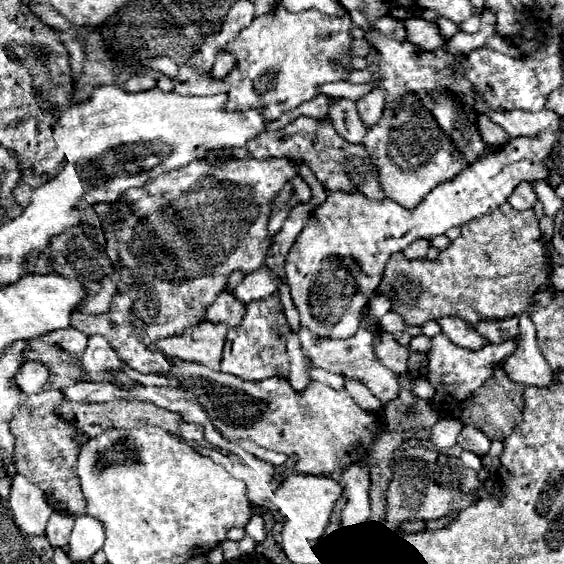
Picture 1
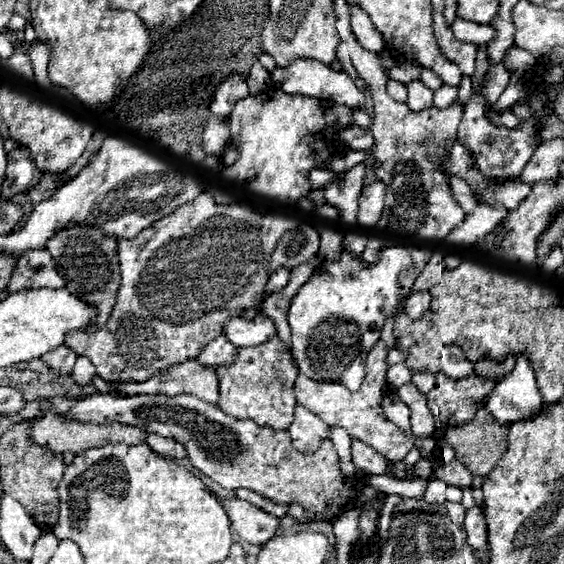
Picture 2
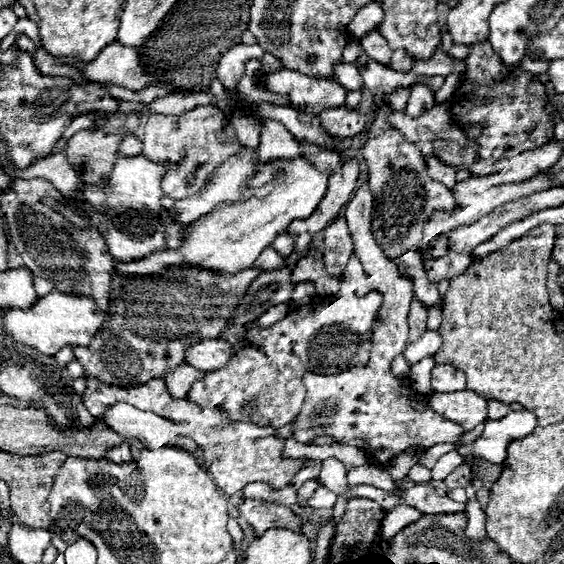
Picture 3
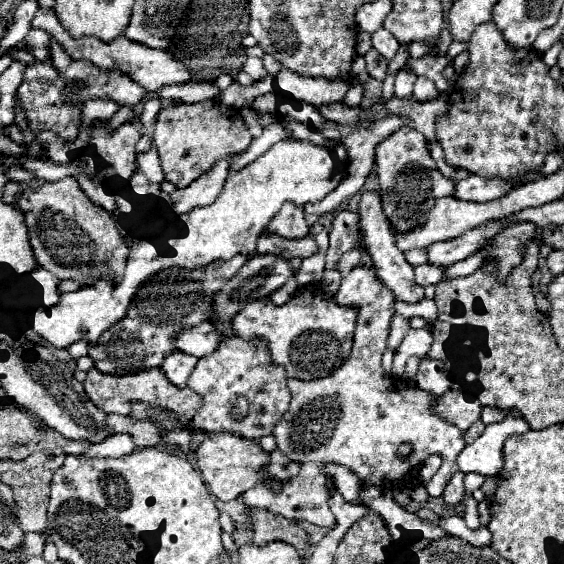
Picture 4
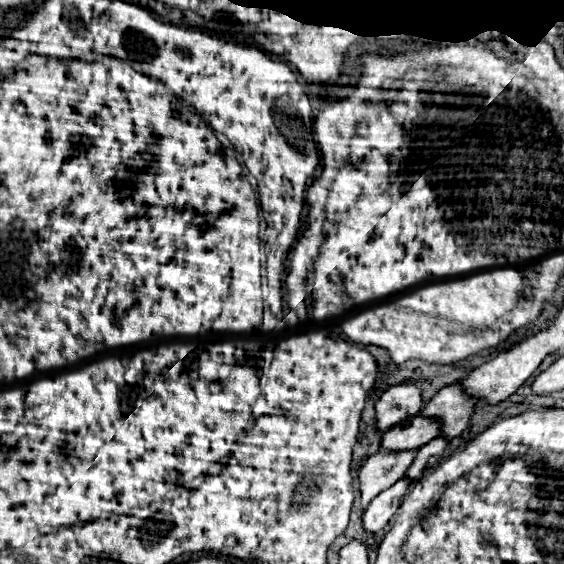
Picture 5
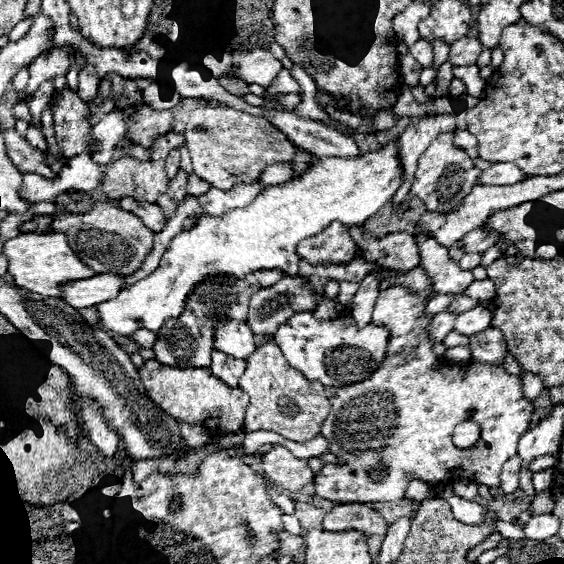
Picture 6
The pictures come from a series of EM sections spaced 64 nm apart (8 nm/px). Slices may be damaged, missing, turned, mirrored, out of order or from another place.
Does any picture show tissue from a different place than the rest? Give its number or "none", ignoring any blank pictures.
5

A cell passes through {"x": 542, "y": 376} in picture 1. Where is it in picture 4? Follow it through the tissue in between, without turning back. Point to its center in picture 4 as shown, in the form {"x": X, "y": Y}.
{"x": 484, "y": 455}

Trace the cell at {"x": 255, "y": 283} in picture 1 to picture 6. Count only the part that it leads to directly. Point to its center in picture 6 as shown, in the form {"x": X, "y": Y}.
{"x": 238, "y": 340}

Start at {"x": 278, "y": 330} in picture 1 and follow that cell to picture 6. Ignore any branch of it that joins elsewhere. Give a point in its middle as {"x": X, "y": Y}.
{"x": 283, "y": 399}

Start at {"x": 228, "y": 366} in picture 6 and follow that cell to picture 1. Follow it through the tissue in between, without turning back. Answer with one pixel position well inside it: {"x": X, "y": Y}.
{"x": 230, "y": 311}

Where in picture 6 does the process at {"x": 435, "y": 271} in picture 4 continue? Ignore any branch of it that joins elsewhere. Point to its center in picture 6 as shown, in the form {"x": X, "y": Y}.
{"x": 469, "y": 261}

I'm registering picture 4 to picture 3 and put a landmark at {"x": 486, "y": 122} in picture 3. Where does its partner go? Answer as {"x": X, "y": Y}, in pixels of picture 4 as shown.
{"x": 491, "y": 114}

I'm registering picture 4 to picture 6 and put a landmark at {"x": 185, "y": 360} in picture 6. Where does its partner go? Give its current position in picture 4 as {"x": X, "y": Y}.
{"x": 128, "y": 367}

